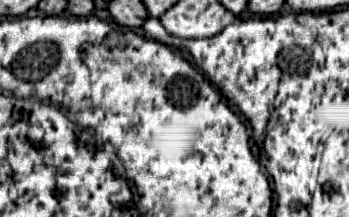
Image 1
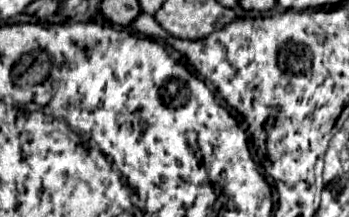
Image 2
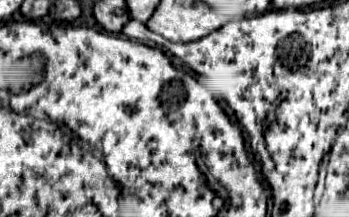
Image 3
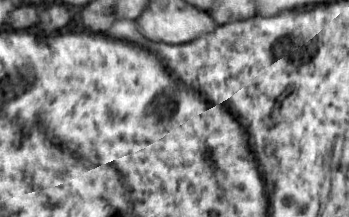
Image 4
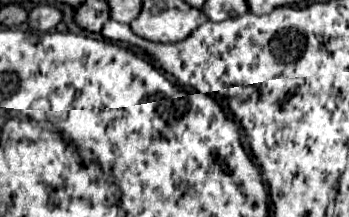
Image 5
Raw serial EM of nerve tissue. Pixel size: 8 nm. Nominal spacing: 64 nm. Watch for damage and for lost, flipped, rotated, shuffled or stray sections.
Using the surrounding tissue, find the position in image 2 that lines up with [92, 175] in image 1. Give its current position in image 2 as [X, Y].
[95, 176]

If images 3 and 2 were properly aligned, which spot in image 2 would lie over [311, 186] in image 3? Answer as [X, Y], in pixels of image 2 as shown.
[314, 187]

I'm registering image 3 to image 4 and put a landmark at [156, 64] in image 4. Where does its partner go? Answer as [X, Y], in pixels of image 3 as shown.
[160, 62]

